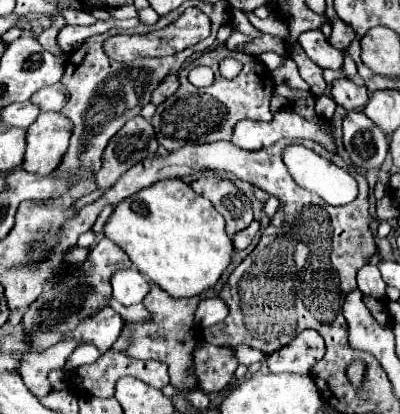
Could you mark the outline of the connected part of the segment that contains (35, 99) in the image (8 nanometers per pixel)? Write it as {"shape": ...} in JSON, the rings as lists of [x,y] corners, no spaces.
{"shape":[[[52,84],[52,86],[46,86],[46,88],[38,90],[36,94],[32,94],[30,102],[40,106],[42,112],[60,112],[64,108],[64,104],[68,102],[68,92],[62,84]]]}

